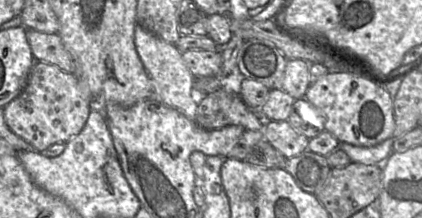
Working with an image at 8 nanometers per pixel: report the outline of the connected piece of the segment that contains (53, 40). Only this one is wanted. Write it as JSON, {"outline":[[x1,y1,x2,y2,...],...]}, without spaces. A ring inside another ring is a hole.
{"outline":[[29,29,26,35,35,61,46,62,75,74,74,61,57,33,47,34]]}

